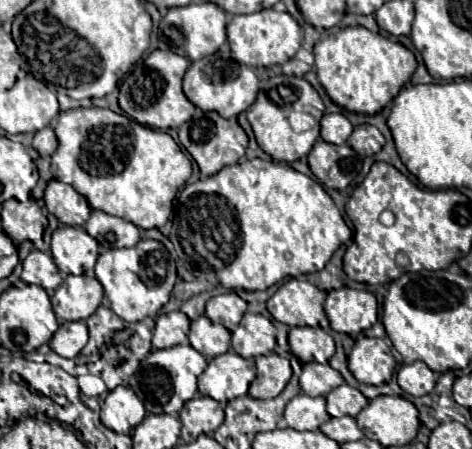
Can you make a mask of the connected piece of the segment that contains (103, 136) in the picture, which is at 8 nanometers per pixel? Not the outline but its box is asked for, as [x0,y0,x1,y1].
[52,108,192,228]

